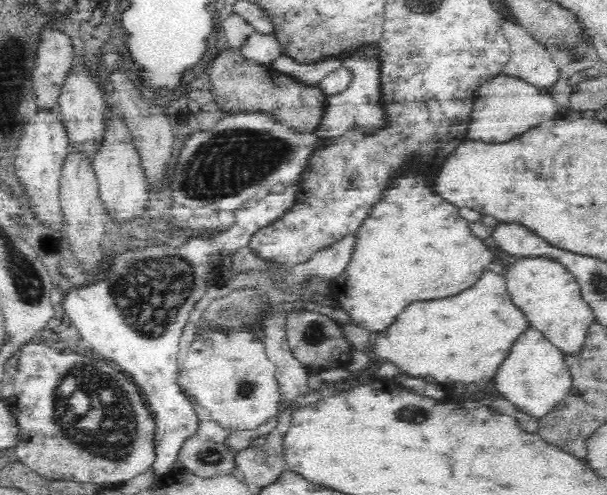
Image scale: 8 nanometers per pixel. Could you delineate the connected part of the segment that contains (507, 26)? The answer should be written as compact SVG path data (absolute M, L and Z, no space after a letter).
M503 22L502 29L509 41L511 57L503 75L517 77L543 89L555 85L560 78L557 63L542 42L538 42L524 26Z

